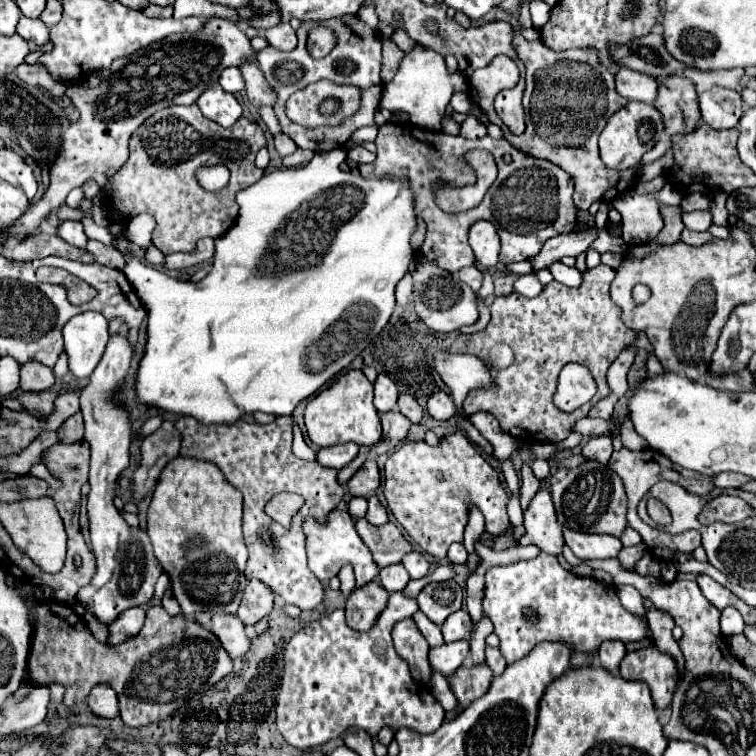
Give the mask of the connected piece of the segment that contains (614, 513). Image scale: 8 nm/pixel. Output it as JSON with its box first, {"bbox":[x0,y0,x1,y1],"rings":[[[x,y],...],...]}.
{"bbox":[551,459,627,537],"rings":[[[587,459],[579,467],[559,467],[551,475],[551,495],[561,527],[569,527],[581,533],[605,533],[613,531],[621,537],[627,529],[627,495],[621,477],[611,471],[609,465]]]}

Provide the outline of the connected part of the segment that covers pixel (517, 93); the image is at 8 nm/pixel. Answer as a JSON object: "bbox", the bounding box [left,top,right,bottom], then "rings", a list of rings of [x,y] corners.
{"bbox":[494,79,525,135],"rings":[[[523,79],[507,91],[498,93],[494,100],[494,108],[497,115],[501,117],[501,121],[509,127],[509,131],[513,135],[520,135],[525,131],[525,119],[523,119]]]}

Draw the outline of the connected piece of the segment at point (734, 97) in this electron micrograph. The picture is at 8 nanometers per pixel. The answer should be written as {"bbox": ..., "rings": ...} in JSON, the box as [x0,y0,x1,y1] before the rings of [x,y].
{"bbox":[699,87,743,129],"rings":[[[711,87],[699,95],[701,119],[713,129],[733,129],[743,115],[743,99],[737,91]]]}

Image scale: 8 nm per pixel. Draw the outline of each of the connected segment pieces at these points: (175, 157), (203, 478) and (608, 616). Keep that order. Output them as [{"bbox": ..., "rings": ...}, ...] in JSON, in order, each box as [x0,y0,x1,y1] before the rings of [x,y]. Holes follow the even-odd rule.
[{"bbox":[105,105,265,255],"rings":[[[197,105],[167,107],[151,115],[135,131],[135,135],[131,135],[129,159],[115,173],[113,183],[105,189],[119,199],[111,201],[109,221],[123,225],[135,213],[145,211],[157,221],[153,243],[163,255],[177,251],[191,253],[199,239],[217,239],[235,225],[239,215],[235,195],[263,175],[263,171],[255,165],[255,155],[265,143],[261,127],[253,125],[245,117],[241,117],[231,129],[223,129],[215,121],[203,117]],[[215,165],[225,165],[231,171],[231,179],[223,189],[211,193],[199,185],[195,171],[199,167]]]},{"bbox":[147,457,247,617],"rings":[[[175,457],[159,475],[147,511],[147,533],[163,571],[171,579],[173,597],[179,601],[185,617],[197,611],[235,615],[239,609],[247,585],[247,547],[241,535],[241,501],[241,493],[207,461]],[[197,537],[201,543],[193,545]]]},{"bbox":[483,553,647,665],"rings":[[[539,553],[535,559],[517,561],[507,567],[493,567],[485,575],[485,597],[483,611],[495,625],[495,635],[499,637],[501,655],[507,665],[525,657],[541,641],[567,641],[575,643],[577,651],[597,651],[599,645],[607,639],[619,639],[623,643],[635,643],[647,639],[647,617],[631,615],[619,601],[615,587],[601,585],[591,577],[577,577],[571,571],[565,571],[555,555]]]}]

